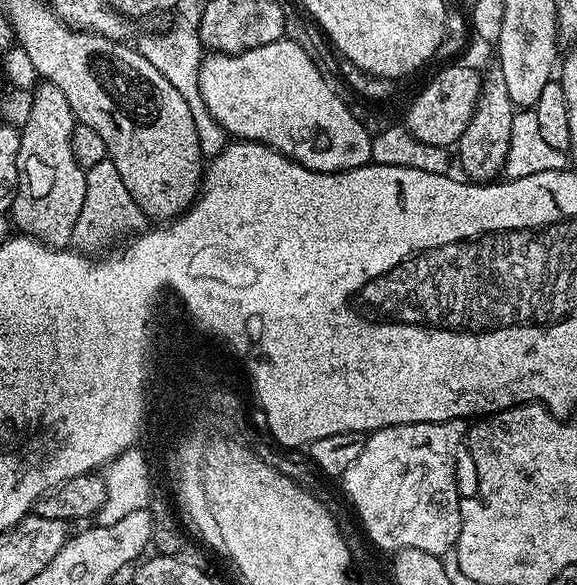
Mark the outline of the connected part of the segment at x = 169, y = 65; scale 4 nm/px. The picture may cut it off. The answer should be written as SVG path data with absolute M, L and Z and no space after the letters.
M172 25L165 33L152 33L138 42L140 54L168 80L172 86L186 99L186 107L190 107L190 115L194 115L194 127L198 127L198 147L205 158L217 157L226 144L224 128L210 115L206 103L202 99L202 91L198 87L198 74L202 60L202 46L195 28L179 29Z

